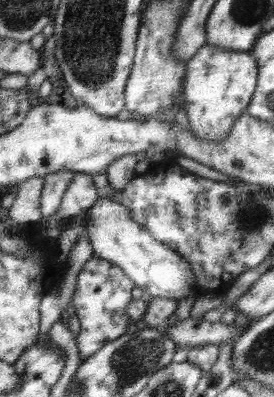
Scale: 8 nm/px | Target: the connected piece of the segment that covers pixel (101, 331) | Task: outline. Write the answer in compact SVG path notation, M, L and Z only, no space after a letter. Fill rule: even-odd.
M91 257L78 272L73 292L73 305L80 321L80 332L76 337L78 355L86 360L105 343L127 333L131 317L127 315L127 304L137 293L131 281L117 265L101 257Z

